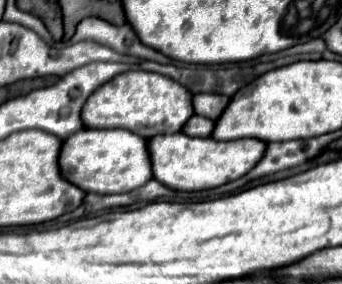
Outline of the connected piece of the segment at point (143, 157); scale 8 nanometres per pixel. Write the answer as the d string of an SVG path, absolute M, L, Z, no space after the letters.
M83 128L81 132L69 136L63 142L59 164L63 176L69 182L75 182L85 192L121 194L121 192L131 192L153 180L149 140L133 132L125 132L123 128L113 128L113 130Z

